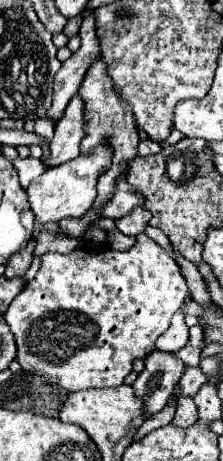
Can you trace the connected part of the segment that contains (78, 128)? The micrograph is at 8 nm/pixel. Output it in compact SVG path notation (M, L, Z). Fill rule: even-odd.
M74 95L64 111L64 117L56 123L56 131L50 141L50 157L46 161L48 167L62 165L80 155L78 147L84 137L84 123L84 101L80 95Z

